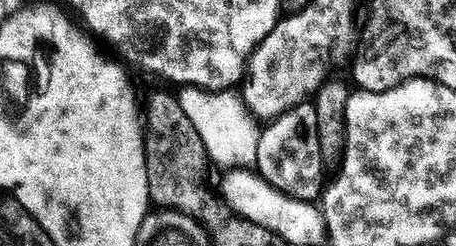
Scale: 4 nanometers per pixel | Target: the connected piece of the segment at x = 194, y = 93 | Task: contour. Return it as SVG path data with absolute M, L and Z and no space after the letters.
M182 86L179 91L177 91L176 97L180 108L183 109L184 116L187 116L188 120L191 121L196 134L200 136L209 161L213 165L216 163L222 168L230 168L229 170L244 170L253 167L261 127L241 93L234 88L228 90L204 90L198 86Z

